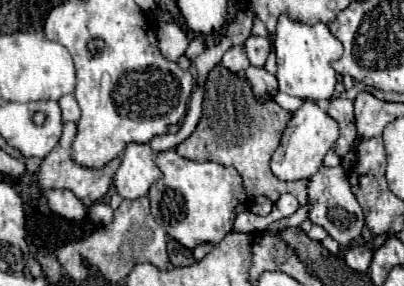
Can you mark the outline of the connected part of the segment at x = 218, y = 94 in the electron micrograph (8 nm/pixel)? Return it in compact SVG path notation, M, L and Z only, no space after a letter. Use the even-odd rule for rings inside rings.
M216 66L206 80L206 94L204 94L204 112L202 118L198 122L198 128L192 132L190 138L186 138L182 144L178 144L176 152L186 158L186 160L194 160L194 162L218 162L222 166L232 166L238 170L238 174L244 178L244 190L248 200L256 198L256 196L266 196L272 202L278 200L278 196L282 192L292 192L300 206L306 204L306 180L302 182L278 182L274 178L274 174L270 174L270 158L274 154L274 150L278 148L282 130L286 128L288 120L292 116L288 116L286 110L282 110L274 100L266 100L266 102L258 102L258 98L254 98L254 94L250 94L250 86L246 86L244 78L234 76L232 72L228 72L222 66Z

